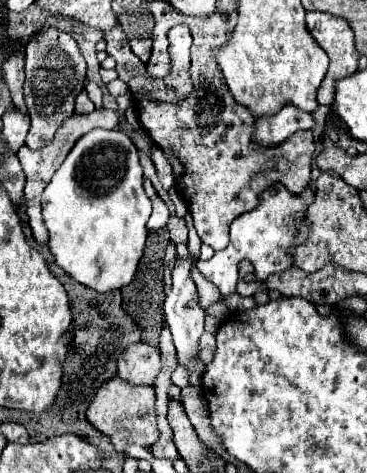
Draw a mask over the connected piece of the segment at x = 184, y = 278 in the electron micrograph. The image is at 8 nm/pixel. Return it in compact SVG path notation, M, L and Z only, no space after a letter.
M188 253L186 257L176 257L174 269L172 269L172 289L166 295L164 313L166 313L166 323L168 323L170 331L172 331L174 347L176 347L176 353L178 353L178 363L188 369L190 385L200 387L202 385L202 375L206 371L206 365L198 357L198 351L200 351L200 343L198 341L200 341L200 337L204 333L206 311L198 303L198 289L196 289L196 283L192 281L192 277L190 277L192 267L194 267L194 255Z

